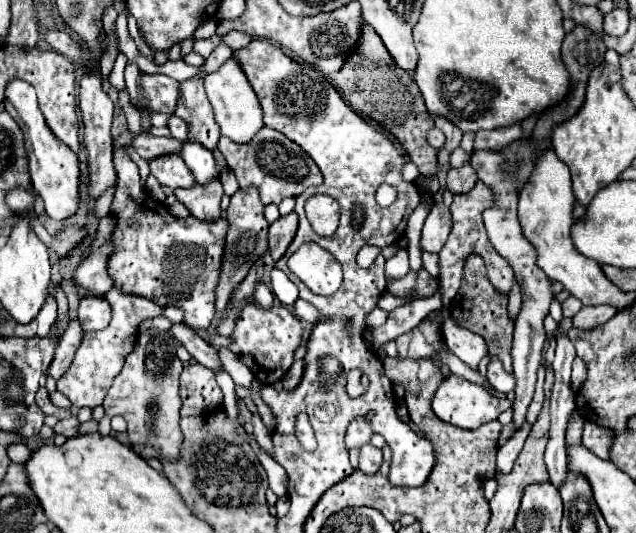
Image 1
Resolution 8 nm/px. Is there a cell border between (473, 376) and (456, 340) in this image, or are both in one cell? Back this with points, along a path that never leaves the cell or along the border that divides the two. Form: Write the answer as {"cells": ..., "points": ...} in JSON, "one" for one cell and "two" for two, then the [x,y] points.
{"cells":"two","points":[[443,339],[447,347],[463,363],[466,363],[471,369],[478,371]]}

